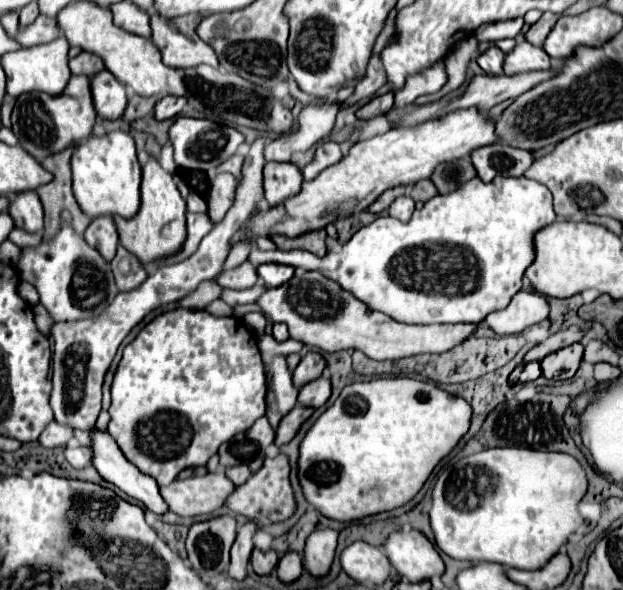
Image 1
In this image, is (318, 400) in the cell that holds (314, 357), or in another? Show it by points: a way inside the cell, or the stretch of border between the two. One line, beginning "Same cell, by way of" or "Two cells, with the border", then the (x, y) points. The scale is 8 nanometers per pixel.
Two cells, with the border (299, 389), (301, 389), (305, 384), (308, 384), (309, 382), (315, 380), (315, 378), (319, 378), (320, 375), (325, 374)

